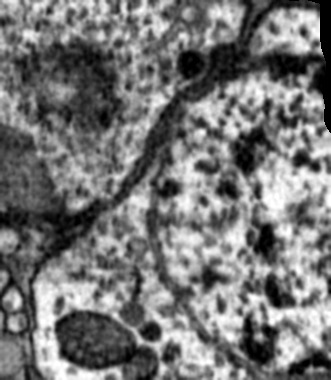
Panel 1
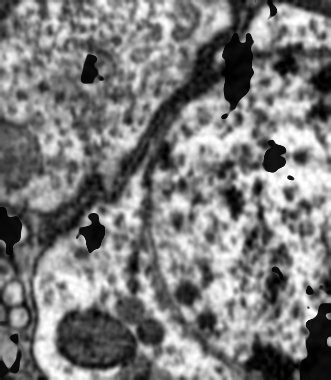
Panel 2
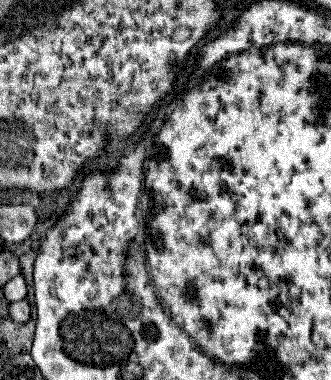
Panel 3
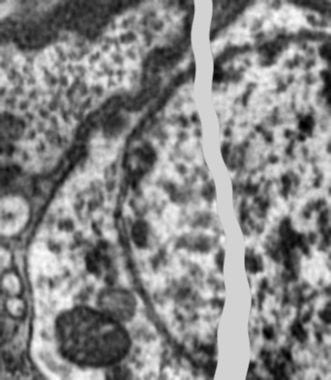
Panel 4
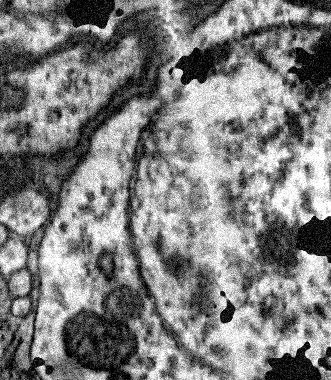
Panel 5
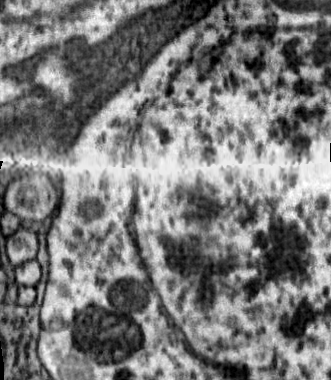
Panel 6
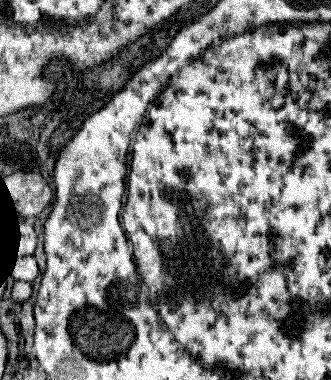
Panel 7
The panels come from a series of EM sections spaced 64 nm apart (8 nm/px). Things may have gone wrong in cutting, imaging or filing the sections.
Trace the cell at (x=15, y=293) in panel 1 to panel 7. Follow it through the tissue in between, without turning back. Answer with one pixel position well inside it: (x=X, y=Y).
(x=25, y=268)

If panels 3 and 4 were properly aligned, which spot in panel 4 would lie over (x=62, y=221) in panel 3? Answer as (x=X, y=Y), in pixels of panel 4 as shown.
(x=50, y=222)

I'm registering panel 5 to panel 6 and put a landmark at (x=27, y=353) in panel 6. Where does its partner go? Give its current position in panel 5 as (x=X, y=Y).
(x=21, y=358)

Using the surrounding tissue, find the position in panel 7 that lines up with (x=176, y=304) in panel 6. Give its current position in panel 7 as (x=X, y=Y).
(x=170, y=304)

